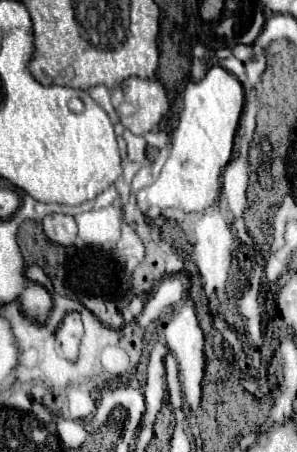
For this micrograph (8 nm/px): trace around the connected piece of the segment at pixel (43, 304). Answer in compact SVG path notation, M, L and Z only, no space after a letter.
M26 283L20 299L22 311L26 311L26 315L34 315L34 319L46 319L50 311L50 293L44 287L34 287L34 283Z

